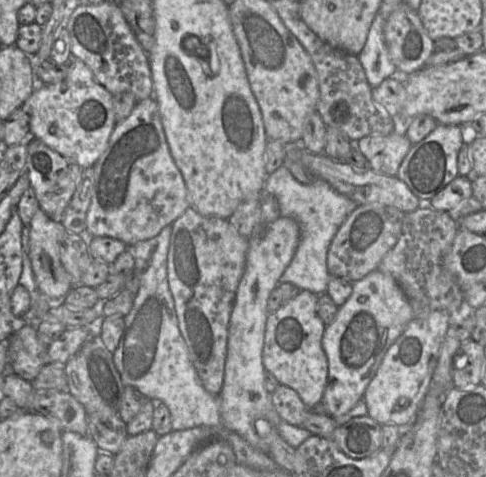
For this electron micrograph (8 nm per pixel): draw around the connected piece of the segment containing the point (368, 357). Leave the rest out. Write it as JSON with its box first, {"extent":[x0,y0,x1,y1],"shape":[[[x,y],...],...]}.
{"extent":[322,269,414,418],"shape":[[[379,269],[368,273],[353,283],[348,300],[338,308],[334,321],[327,325],[322,338],[322,348],[328,360],[328,380],[322,404],[332,418],[346,414],[363,400],[365,390],[375,376],[389,347],[404,332],[414,318],[412,307],[396,280]]]}

